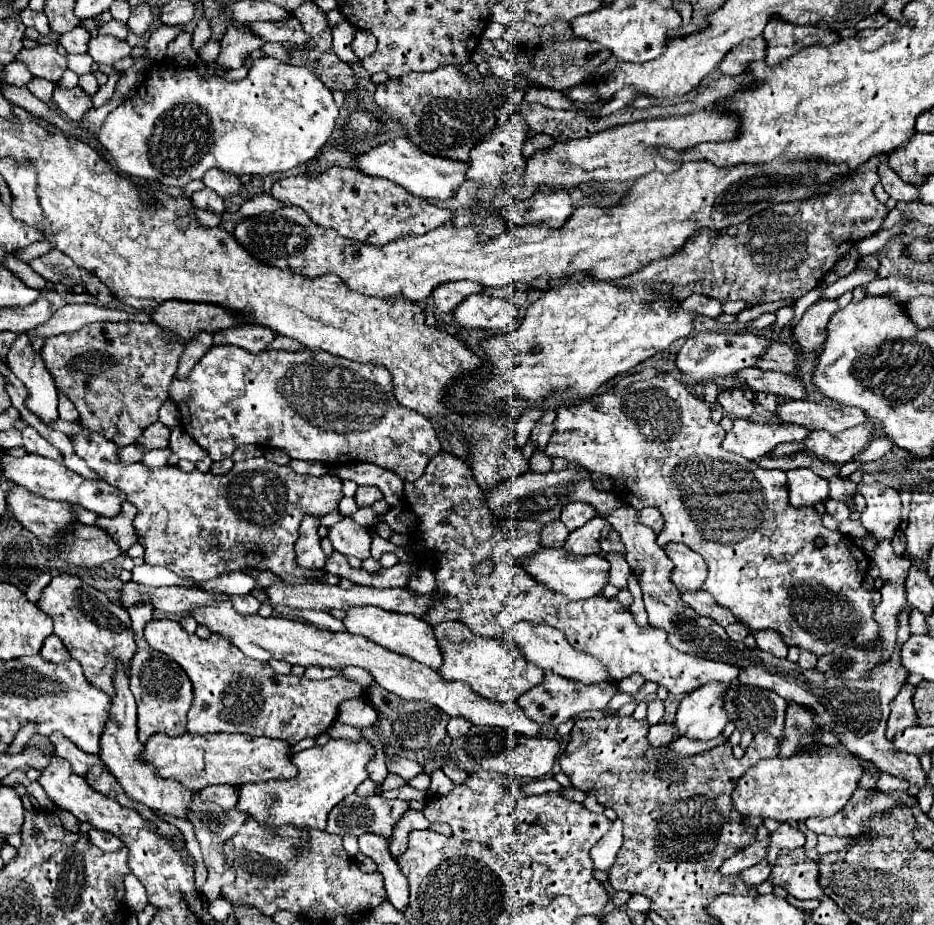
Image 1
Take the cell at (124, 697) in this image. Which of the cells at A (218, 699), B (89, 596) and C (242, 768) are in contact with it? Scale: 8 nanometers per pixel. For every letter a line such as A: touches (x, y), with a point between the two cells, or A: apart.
A: apart
B: touches (113, 673)
C: touches (158, 774)

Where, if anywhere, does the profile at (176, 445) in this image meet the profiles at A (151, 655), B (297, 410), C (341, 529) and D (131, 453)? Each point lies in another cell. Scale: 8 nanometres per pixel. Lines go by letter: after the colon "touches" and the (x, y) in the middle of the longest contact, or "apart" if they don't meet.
A: apart
B: touches (194, 440)
C: apart
D: apart

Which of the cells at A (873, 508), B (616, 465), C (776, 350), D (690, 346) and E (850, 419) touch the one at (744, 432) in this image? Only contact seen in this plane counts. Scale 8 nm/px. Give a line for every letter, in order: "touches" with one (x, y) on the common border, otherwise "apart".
A: apart
B: touches (734, 452)
C: apart
D: apart
E: touches (794, 424)

